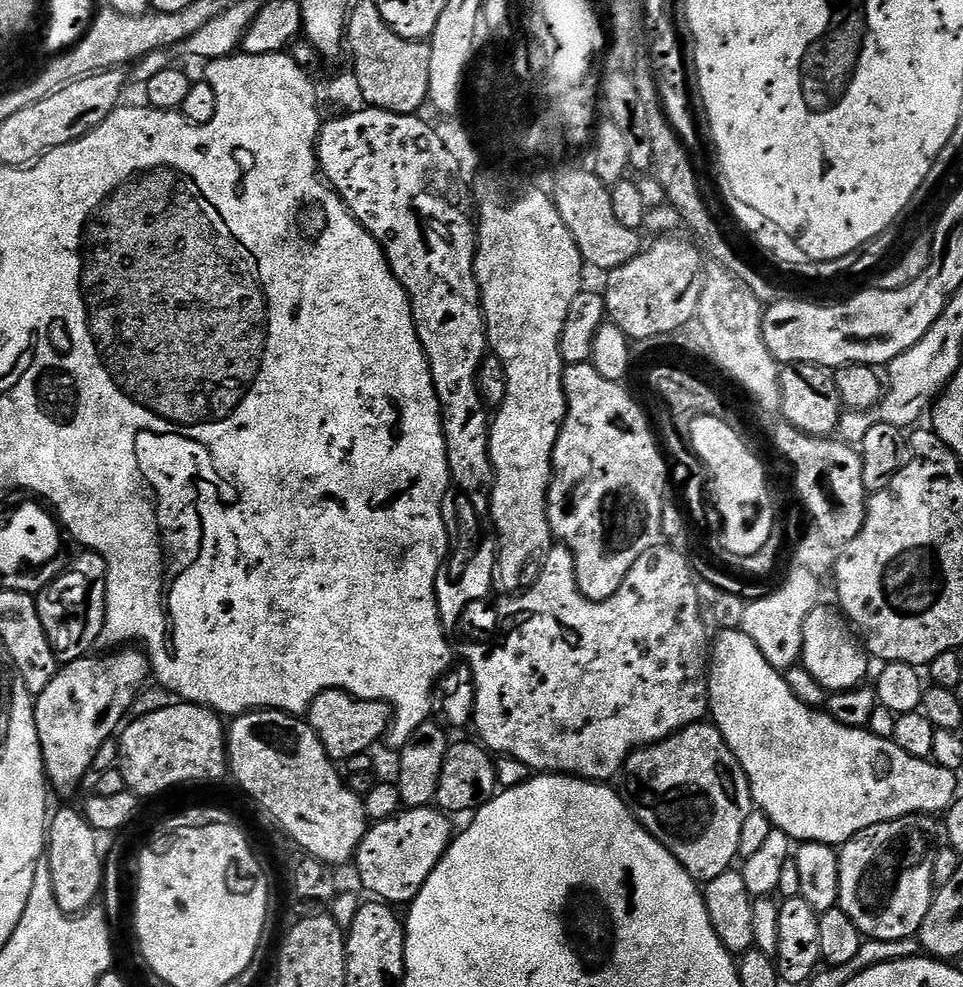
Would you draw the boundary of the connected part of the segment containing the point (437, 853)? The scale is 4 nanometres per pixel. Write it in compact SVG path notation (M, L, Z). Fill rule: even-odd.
M429 806L426 808L409 808L399 814L391 816L388 820L381 820L373 823L366 835L362 838L360 848L354 857L356 872L360 875L360 880L364 883L364 888L368 892L373 892L373 897L387 902L389 905L404 904L411 905L416 899L416 895L422 890L422 886L430 878L430 874L438 866L438 862L448 853L454 839L452 824L439 807Z

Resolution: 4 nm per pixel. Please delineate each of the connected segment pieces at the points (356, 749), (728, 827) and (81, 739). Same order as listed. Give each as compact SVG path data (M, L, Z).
M340 688L326 690L314 698L306 713L308 725L315 730L326 754L333 762L347 762L363 752L371 753L376 743L383 741L388 735L388 729L392 727L392 708L380 700L360 700L351 696L349 692L343 692Z
M711 722L686 726L680 732L659 740L646 748L640 748L629 756L622 769L623 791L636 820L652 835L697 882L718 878L718 874L729 871L737 863L740 851L738 837L742 825L754 810L752 791L746 774L734 758L734 750L722 738L719 728Z
M124 646L113 652L116 652L113 656L104 657L89 654L83 660L75 660L73 664L63 665L50 682L50 686L46 686L46 690L42 690L42 694L35 697L34 723L38 726L44 771L49 785L55 791L57 788L60 792L72 792L83 782L84 775L92 768L102 742L113 739L117 735L118 729L125 723L124 715L127 717L131 713L136 696L149 683L150 665L147 655L139 647Z

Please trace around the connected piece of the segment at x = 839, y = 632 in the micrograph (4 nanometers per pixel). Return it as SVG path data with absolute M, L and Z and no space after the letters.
M817 606L806 618L802 657L802 668L805 668L822 687L828 688L829 693L861 687L865 683L864 675L868 672L868 660L870 661L869 653L854 635L849 621L833 608Z

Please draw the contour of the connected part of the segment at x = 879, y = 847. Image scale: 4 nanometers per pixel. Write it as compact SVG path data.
M921 814L919 816L903 816L897 820L891 820L885 824L876 824L872 828L862 830L852 840L847 840L839 849L840 863L840 896L838 906L853 920L861 936L869 940L901 940L907 936L915 937L919 933L922 922L932 905L934 895L934 862L938 851L936 844L936 832L938 836L938 820L935 815Z

